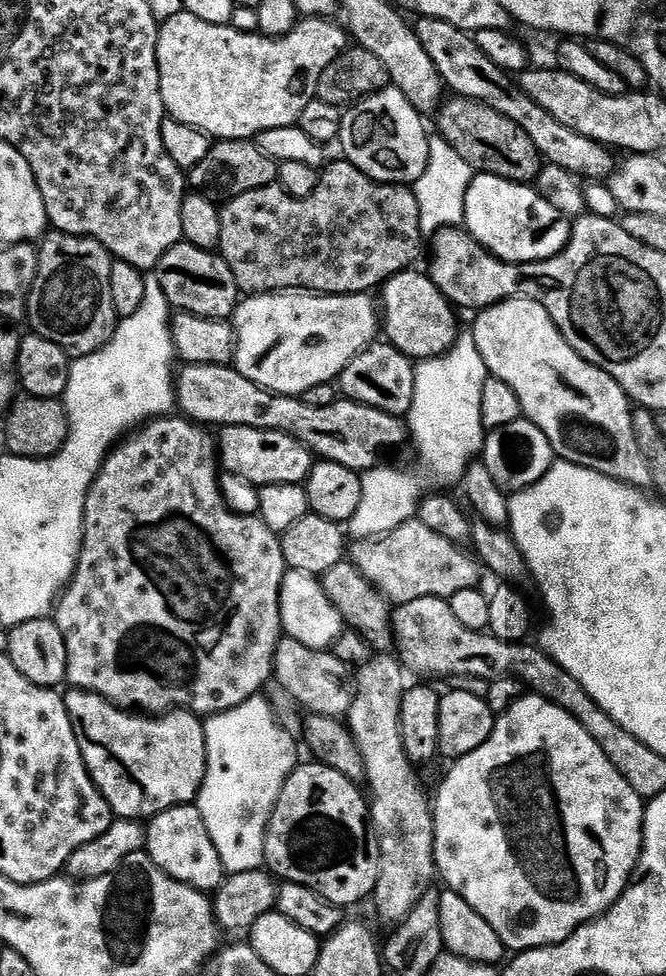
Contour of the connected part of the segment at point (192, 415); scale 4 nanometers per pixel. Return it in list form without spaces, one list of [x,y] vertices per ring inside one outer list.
[[[184,364],[175,373],[174,387],[176,389],[176,408],[179,409],[187,419],[201,425],[220,424],[224,428],[257,428],[258,430],[274,430],[285,432],[288,428],[296,430],[296,399],[295,396],[276,396],[267,392],[262,386],[250,382],[250,378],[236,371],[235,367],[222,364]]]

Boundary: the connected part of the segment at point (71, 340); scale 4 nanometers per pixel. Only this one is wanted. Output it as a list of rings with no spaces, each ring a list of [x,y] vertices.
[[[61,235],[60,256],[64,259],[64,268],[60,268],[48,280],[44,288],[44,317],[40,320],[39,335],[44,336],[50,342],[62,346],[62,350],[68,353],[69,357],[81,358],[94,356],[103,352],[113,343],[118,332],[116,320],[116,290],[114,287],[114,257],[106,246],[102,246],[96,240],[89,240],[82,236]]]

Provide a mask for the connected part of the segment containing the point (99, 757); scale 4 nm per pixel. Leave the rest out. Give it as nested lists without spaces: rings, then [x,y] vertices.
[[[79,690],[69,693],[64,696],[64,704],[72,719],[82,758],[92,781],[119,819],[148,822],[152,817],[160,816],[171,808],[191,805],[199,797],[208,774],[208,750],[204,724],[197,717],[191,714],[168,714],[163,718],[141,718],[139,715],[129,714],[123,708],[116,708],[100,696]]]

